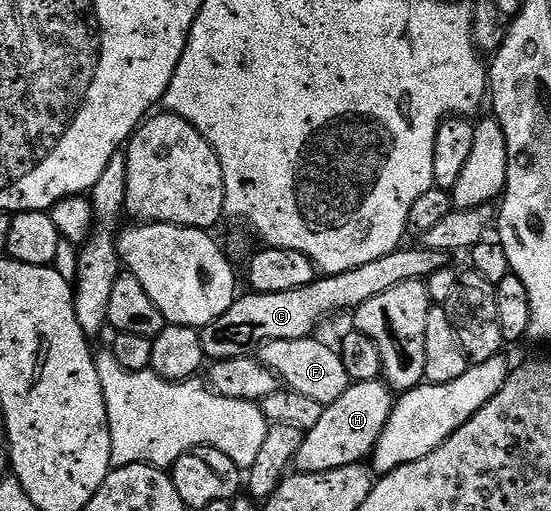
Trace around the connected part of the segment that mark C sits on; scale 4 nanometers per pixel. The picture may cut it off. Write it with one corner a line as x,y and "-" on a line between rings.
415,244
403,245
397,250
380,256
380,260
372,260
368,264
360,264
360,268
352,268
348,272
328,274
315,277
312,284
304,284
304,288
292,288
288,292
268,292
235,297
232,308
224,312
224,316
216,316
212,324
201,327
200,333
207,359
228,359
244,356
257,351
265,342
272,340
296,340
309,338
314,329
329,314
337,310
353,312
364,300
372,300
372,296
381,296
388,288
396,288
396,284
419,282
438,272
440,268
451,265
451,255
445,250
429,250
427,246

